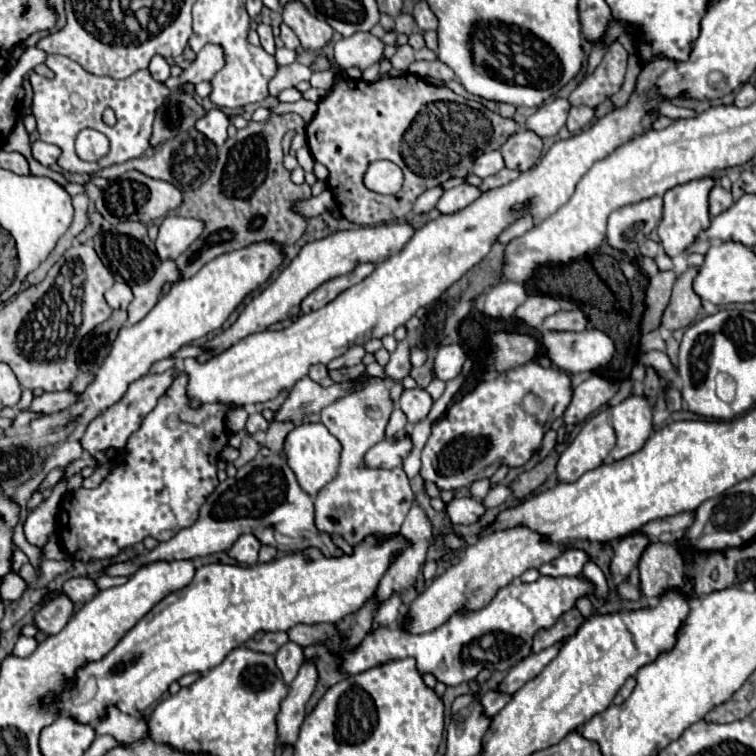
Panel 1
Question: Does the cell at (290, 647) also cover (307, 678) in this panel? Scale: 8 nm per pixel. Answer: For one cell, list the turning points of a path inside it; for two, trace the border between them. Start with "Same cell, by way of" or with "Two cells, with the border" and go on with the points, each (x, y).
Two cells, with the border (288, 685), (291, 684), (291, 682), (297, 677), (299, 668), (301, 668), (301, 666), (305, 662)

